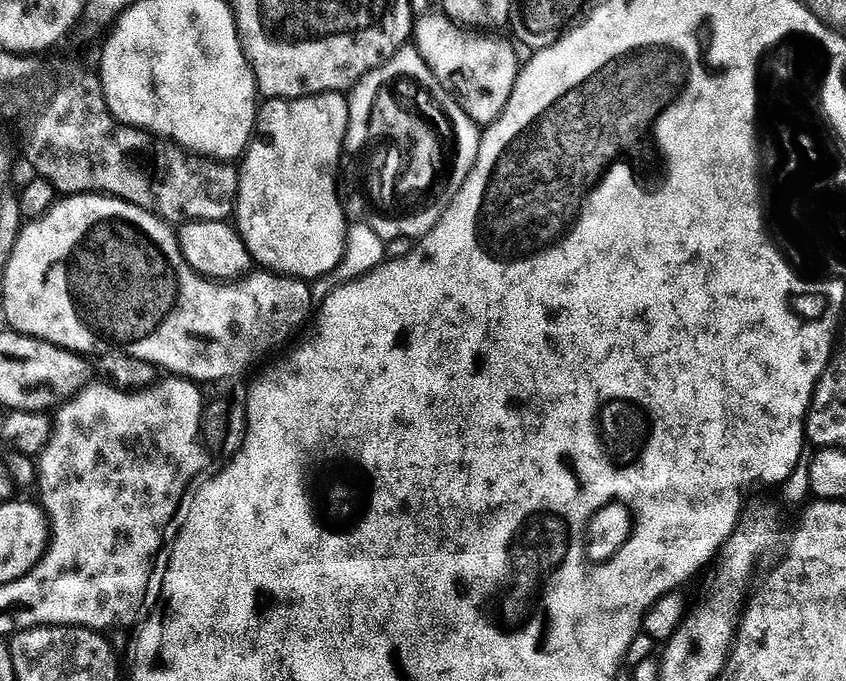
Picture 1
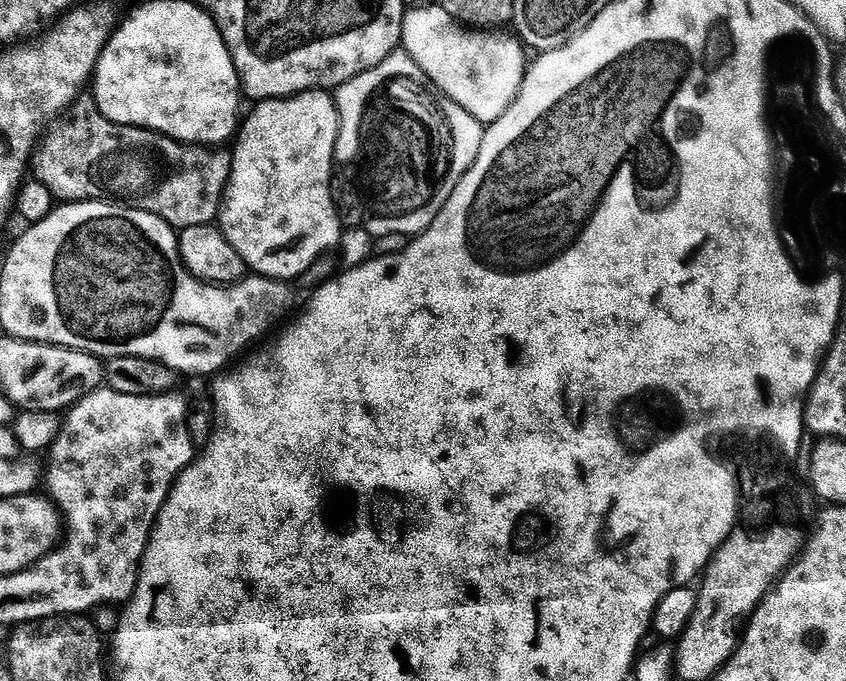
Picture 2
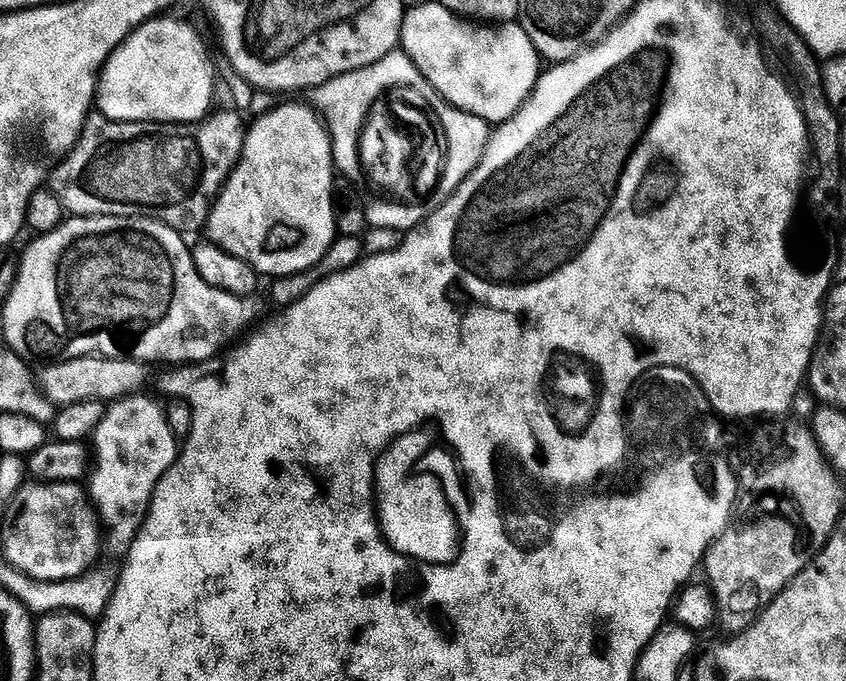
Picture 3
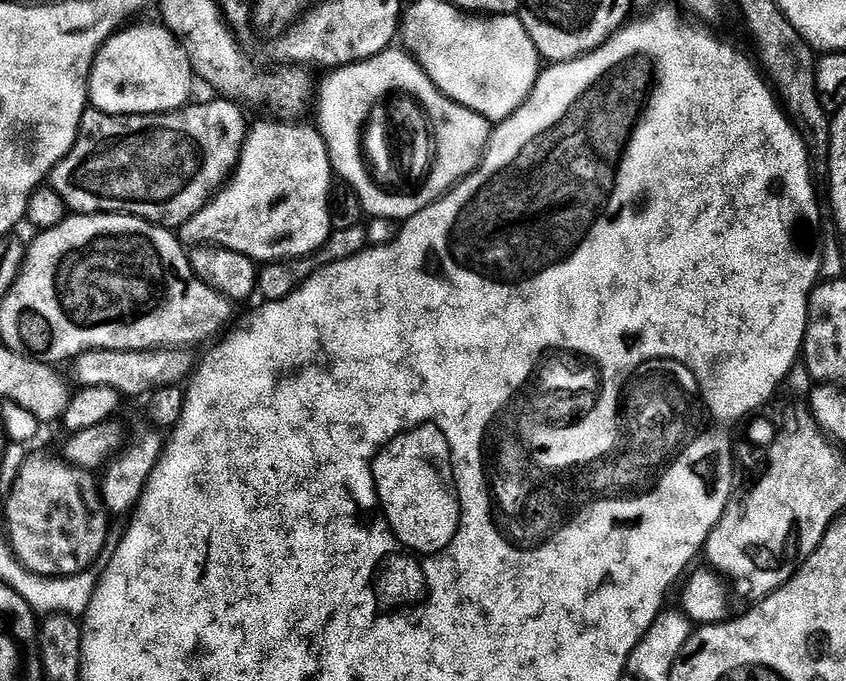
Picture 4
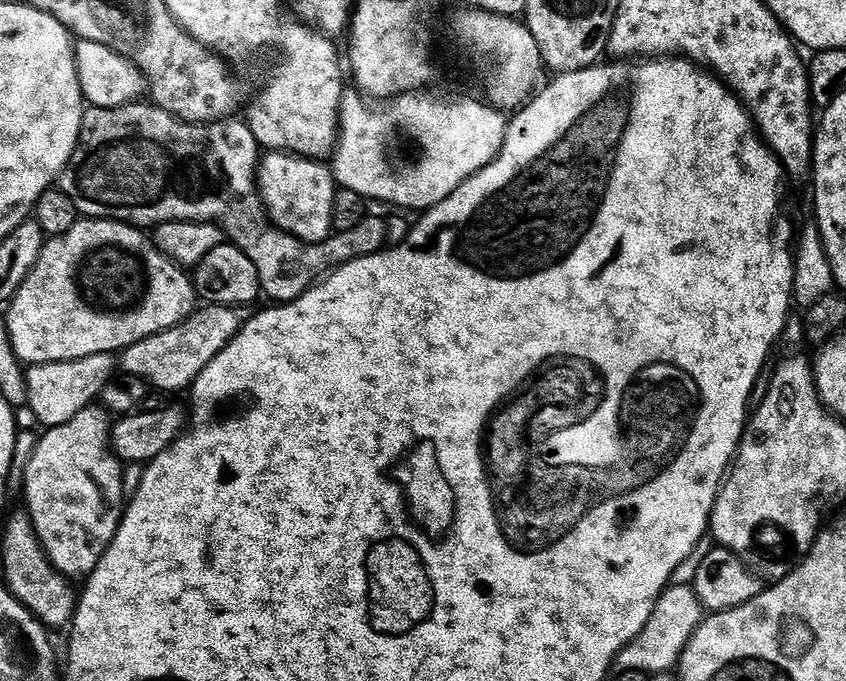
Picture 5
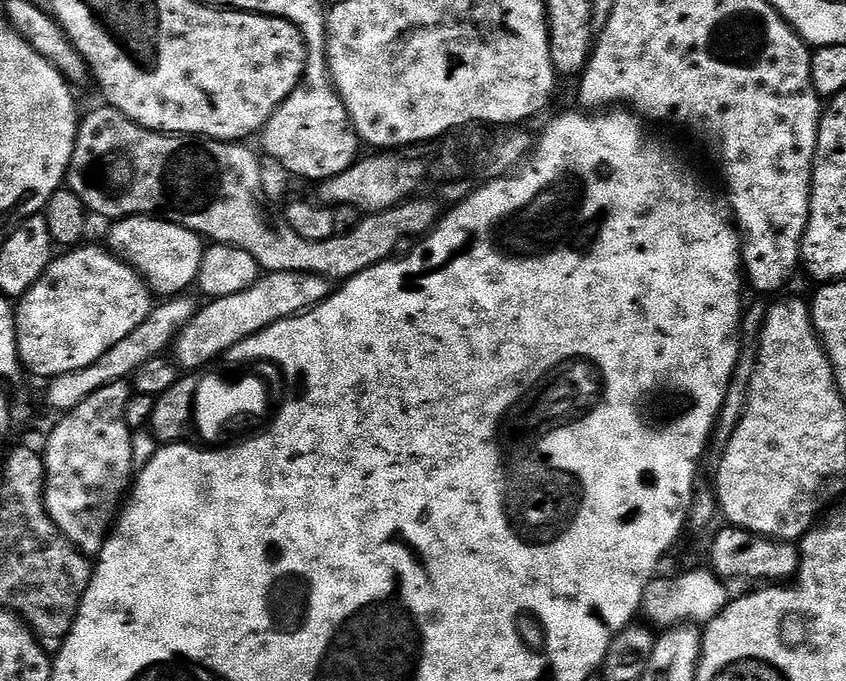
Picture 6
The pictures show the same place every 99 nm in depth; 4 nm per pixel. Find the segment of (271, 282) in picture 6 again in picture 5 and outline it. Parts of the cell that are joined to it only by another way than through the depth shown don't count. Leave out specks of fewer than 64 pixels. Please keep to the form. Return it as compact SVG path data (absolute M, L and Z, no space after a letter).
M208 304L193 312L178 326L162 330L123 349L118 356L119 367L125 373L144 379L149 386L164 394L180 392L183 388L184 391L191 389L198 374L202 374L202 370L206 370L206 366L214 362L217 354L239 334L245 319L245 313L241 309Z

